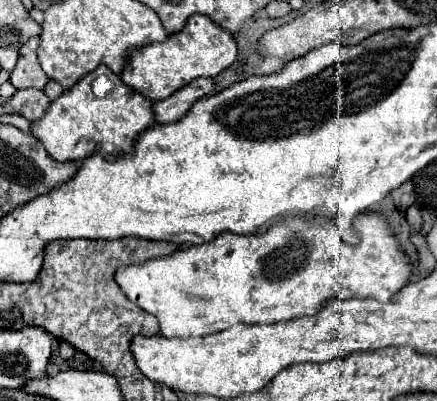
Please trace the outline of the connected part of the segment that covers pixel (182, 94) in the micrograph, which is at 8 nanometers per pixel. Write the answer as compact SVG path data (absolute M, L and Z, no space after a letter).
M200 77L192 83L188 83L184 89L178 89L172 97L154 103L156 119L158 119L158 123L164 123L164 125L180 121L198 99L214 95L214 93L216 93L214 79Z

